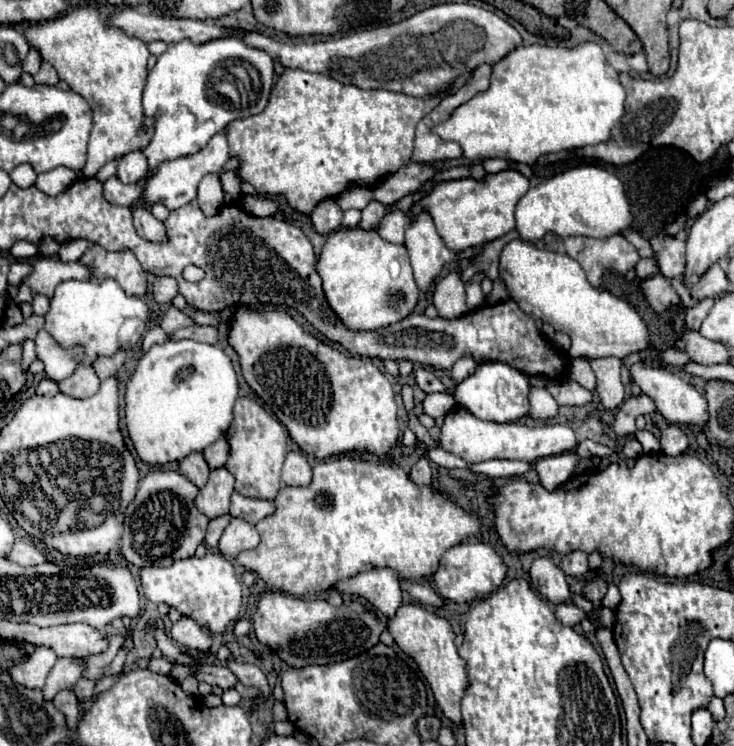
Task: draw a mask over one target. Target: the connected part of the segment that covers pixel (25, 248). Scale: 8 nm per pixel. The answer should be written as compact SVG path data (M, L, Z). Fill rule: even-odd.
M20 240L20 242L16 242L16 244L10 248L10 254L12 254L14 258L18 258L18 260L26 260L26 258L38 256L40 250L38 250L36 244L26 242L26 240Z

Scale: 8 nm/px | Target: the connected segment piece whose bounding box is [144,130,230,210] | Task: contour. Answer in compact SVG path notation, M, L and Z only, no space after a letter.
M222 130L222 132L214 134L212 140L208 142L208 146L202 148L200 152L196 152L192 156L182 156L180 160L166 160L164 164L160 164L156 174L148 176L148 180L144 184L144 200L148 204L160 202L168 210L176 210L176 208L188 204L190 200L194 200L200 178L208 172L222 170L222 166L228 162L228 158L230 158L230 146L228 146L228 138L226 138L226 130Z

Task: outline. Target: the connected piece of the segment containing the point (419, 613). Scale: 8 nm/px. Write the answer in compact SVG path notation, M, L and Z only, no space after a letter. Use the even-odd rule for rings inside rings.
M406 604L400 606L396 616L388 620L388 632L392 634L400 650L418 664L420 672L426 676L434 692L438 706L442 708L444 716L452 722L452 726L462 724L460 702L468 688L468 672L466 672L466 662L456 652L454 632L450 624L444 618L438 618L436 614L424 610L420 604Z

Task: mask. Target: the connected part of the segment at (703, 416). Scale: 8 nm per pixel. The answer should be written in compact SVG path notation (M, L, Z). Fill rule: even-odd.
M638 362L638 364L630 366L630 374L632 374L634 382L642 388L642 392L652 396L656 408L662 412L662 416L668 422L674 422L674 424L696 424L696 426L704 428L704 424L708 422L708 402L706 402L704 394L698 392L694 386L690 386L672 368L650 368L650 366L644 366L642 362Z

